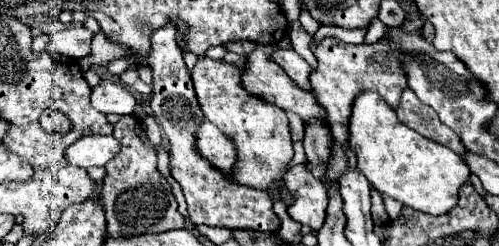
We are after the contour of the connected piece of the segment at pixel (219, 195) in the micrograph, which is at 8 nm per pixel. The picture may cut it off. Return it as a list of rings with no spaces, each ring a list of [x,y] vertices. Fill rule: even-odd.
[[[162,26],[150,36],[150,50],[146,54],[146,64],[152,68],[152,112],[162,124],[172,148],[170,148],[170,172],[172,178],[182,186],[190,222],[194,226],[222,226],[222,228],[254,228],[254,230],[278,230],[280,218],[272,212],[272,200],[262,190],[226,182],[222,172],[206,162],[198,150],[194,150],[194,134],[204,120],[202,110],[198,108],[196,94],[190,82],[190,72],[184,64],[182,50],[176,40],[176,26]]]

